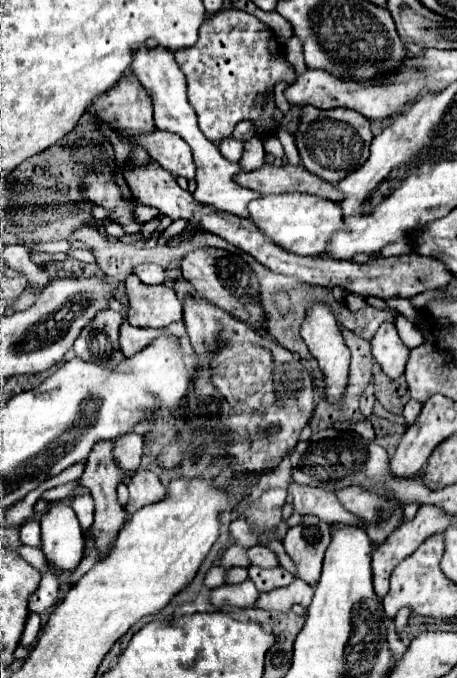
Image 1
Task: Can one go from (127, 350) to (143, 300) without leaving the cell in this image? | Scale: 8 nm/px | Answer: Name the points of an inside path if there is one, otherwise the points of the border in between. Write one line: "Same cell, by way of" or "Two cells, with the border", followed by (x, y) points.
Two cells, with the border (127, 321), (132, 326), (137, 326), (145, 329), (163, 329), (165, 331)

